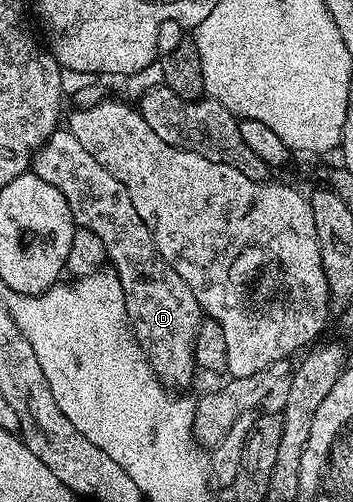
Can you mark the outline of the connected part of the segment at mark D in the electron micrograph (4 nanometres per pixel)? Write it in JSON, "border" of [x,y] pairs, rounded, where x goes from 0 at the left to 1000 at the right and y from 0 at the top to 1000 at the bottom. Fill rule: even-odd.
{"border":[[[187,255],[159,257],[91,309],[85,339],[187,390],[204,440],[224,456],[266,462],[266,470],[289,478],[303,520],[346,566],[363,645],[442,755],[482,781],[530,779],[521,775],[561,747],[550,677],[561,669],[572,620],[550,582],[538,582],[538,566],[527,566],[448,502],[425,454],[414,454],[380,414],[380,398],[368,398],[368,382],[357,382]]]}

